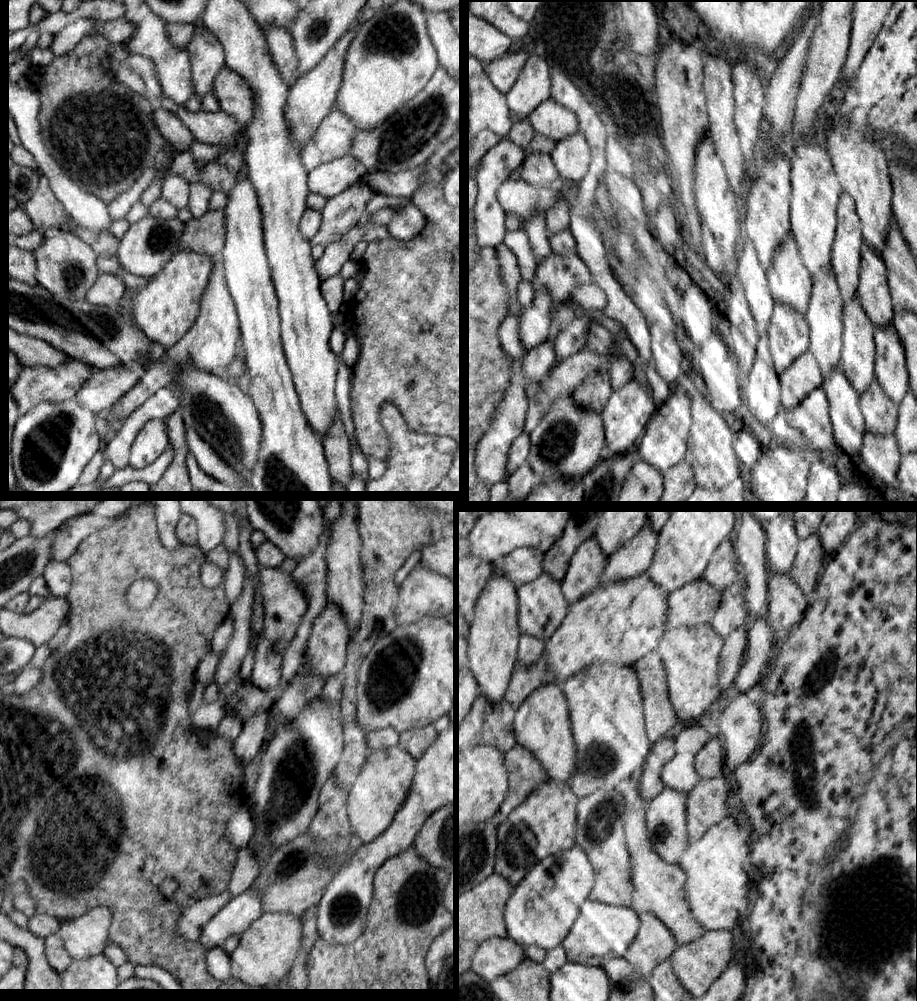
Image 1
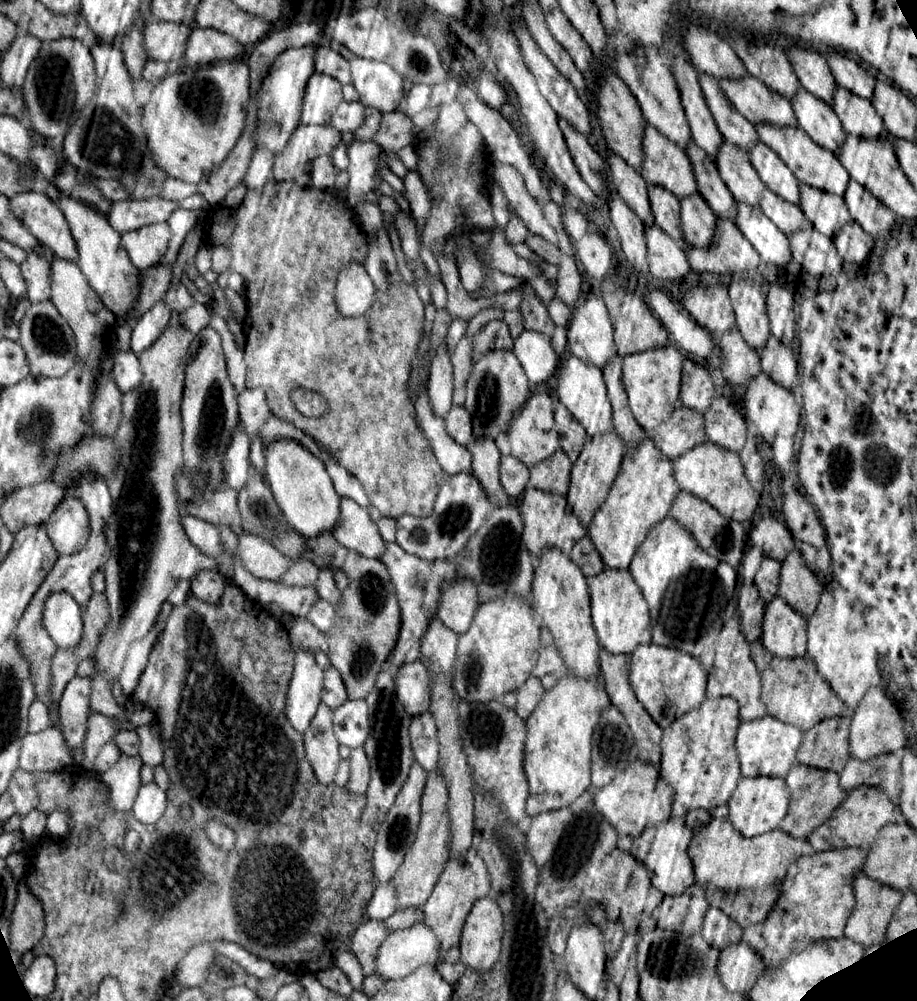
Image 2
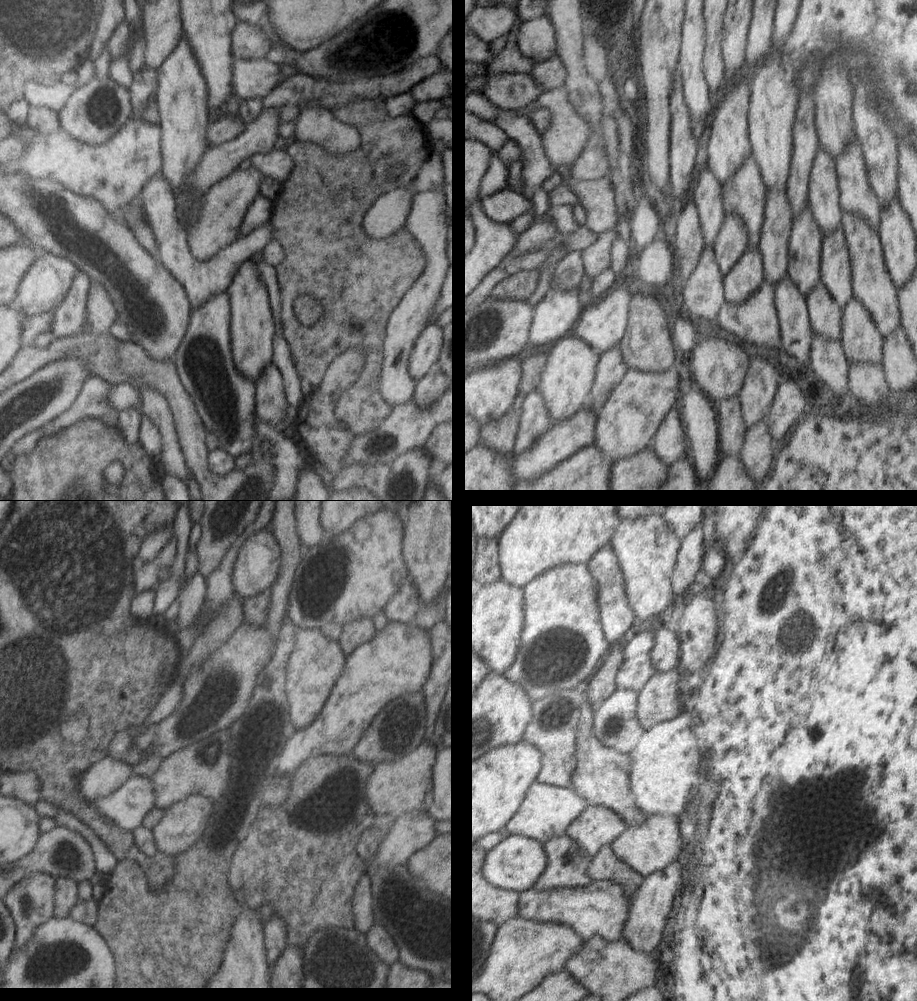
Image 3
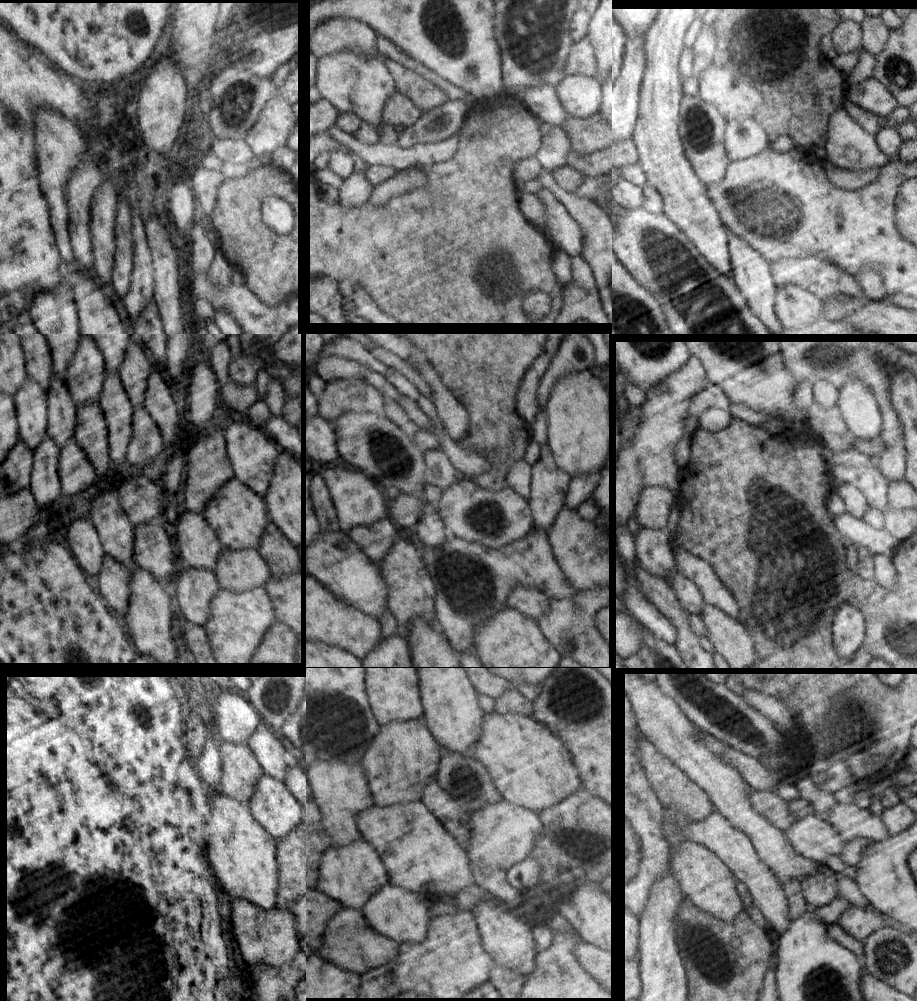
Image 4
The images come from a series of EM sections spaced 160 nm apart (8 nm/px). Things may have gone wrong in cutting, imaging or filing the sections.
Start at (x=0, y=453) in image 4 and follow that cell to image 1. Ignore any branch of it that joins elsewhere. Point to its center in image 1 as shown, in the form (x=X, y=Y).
(x=890, y=360)

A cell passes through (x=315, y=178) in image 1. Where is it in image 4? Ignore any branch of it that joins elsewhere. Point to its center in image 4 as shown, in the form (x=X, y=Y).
(x=580, y=95)

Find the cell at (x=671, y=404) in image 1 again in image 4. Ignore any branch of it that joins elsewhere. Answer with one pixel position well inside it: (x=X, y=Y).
(x=252, y=455)

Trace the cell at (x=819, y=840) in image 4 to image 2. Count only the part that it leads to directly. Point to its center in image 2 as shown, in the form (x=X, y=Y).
(x=407, y=950)

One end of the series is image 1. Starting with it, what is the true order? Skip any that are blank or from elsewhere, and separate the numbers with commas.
1, 3, 2, 4

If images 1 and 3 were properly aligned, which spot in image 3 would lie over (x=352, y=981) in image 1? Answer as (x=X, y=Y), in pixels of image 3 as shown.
(x=271, y=876)

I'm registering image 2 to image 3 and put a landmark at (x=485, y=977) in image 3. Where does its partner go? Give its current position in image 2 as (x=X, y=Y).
(x=803, y=916)

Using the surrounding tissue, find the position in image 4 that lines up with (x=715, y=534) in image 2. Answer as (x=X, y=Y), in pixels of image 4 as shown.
(x=273, y=685)

